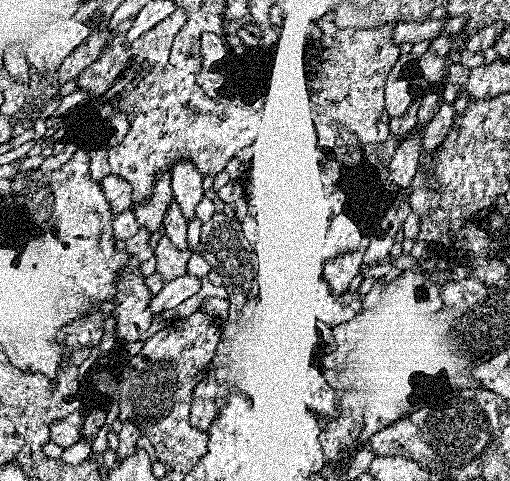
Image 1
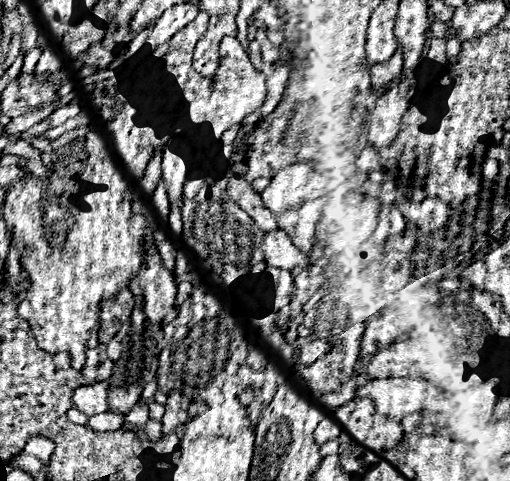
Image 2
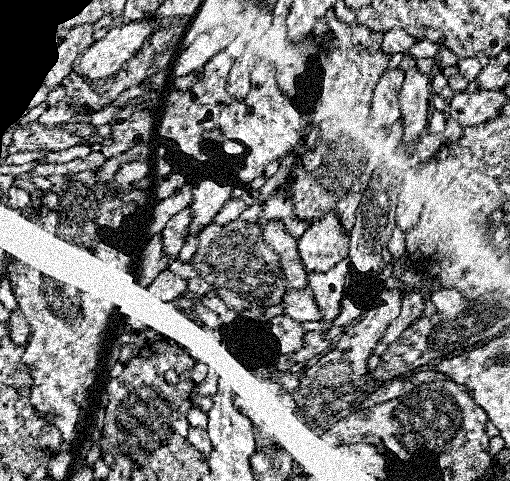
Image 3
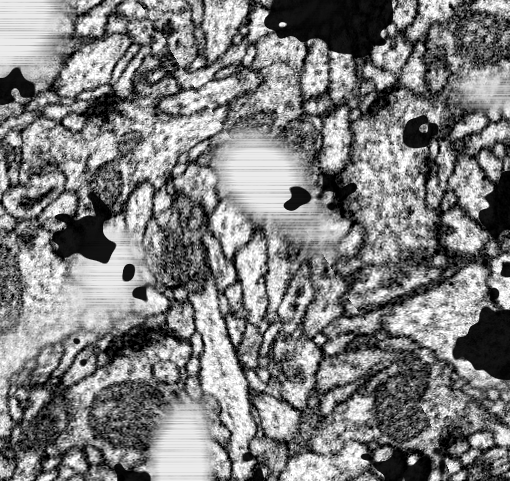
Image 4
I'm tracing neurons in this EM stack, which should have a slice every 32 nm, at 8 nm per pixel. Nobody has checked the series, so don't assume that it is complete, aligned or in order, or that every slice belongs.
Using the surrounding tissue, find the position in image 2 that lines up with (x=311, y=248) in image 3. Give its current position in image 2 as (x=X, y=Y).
(x=274, y=196)

